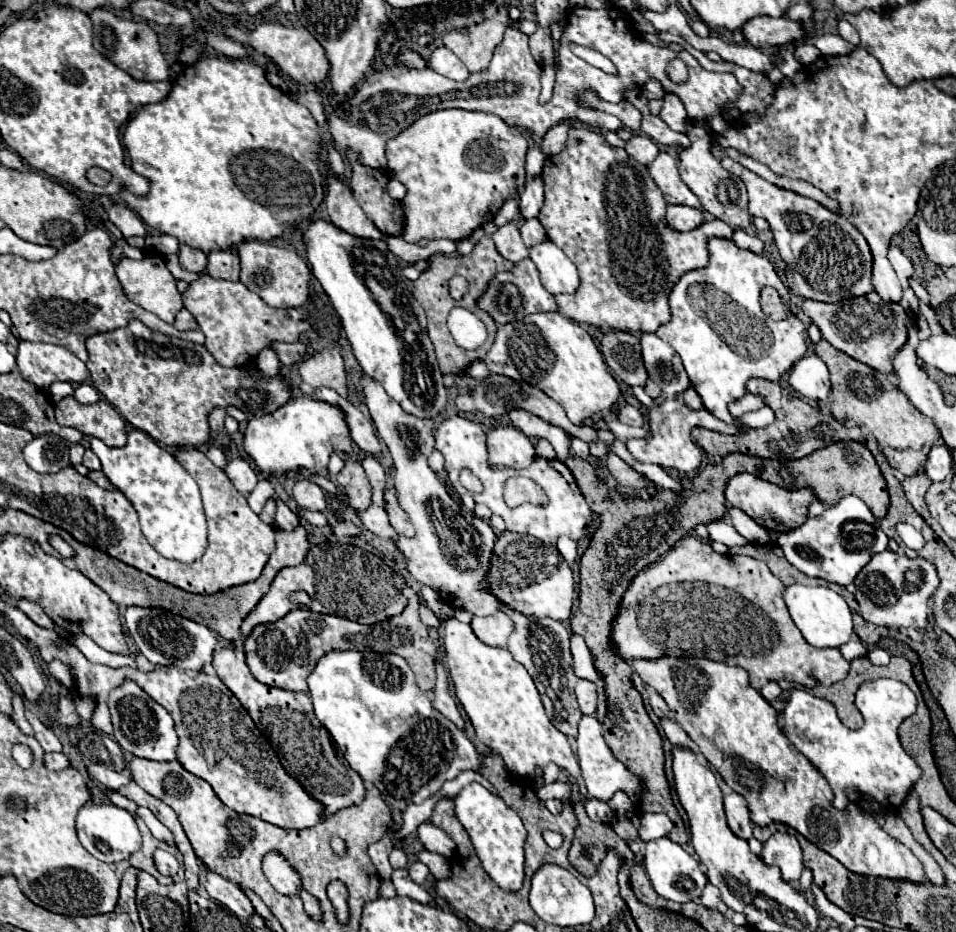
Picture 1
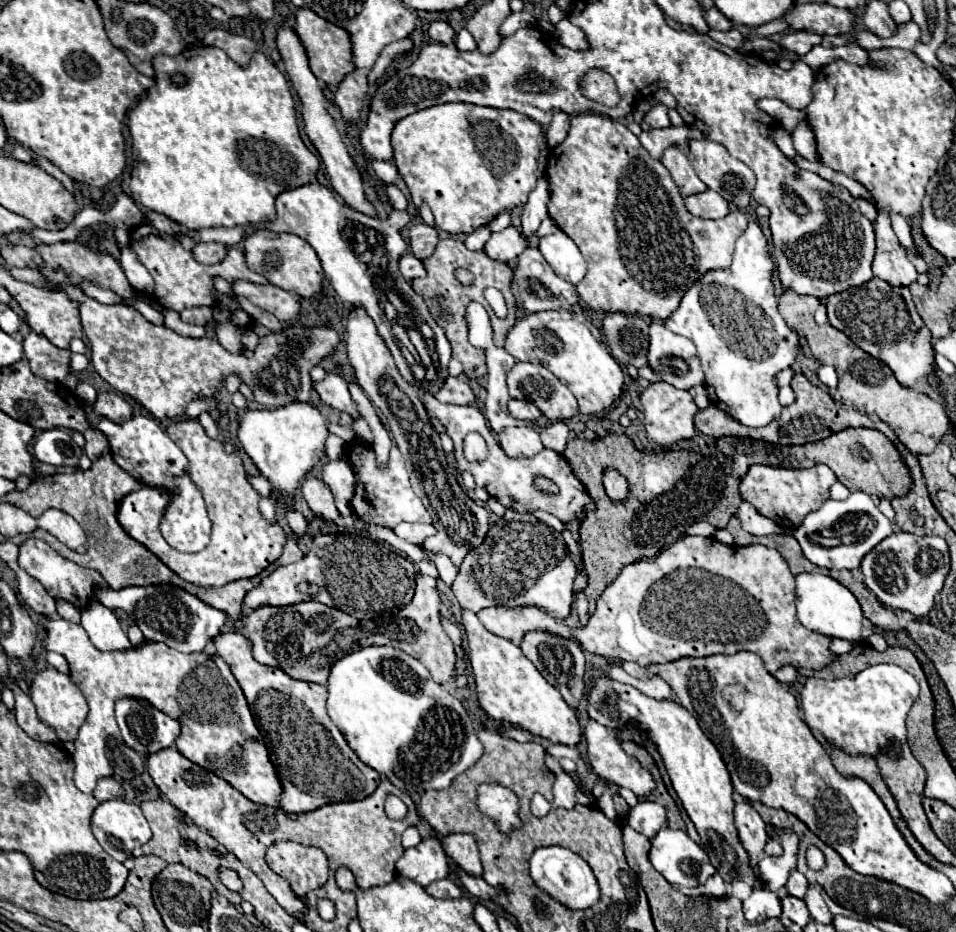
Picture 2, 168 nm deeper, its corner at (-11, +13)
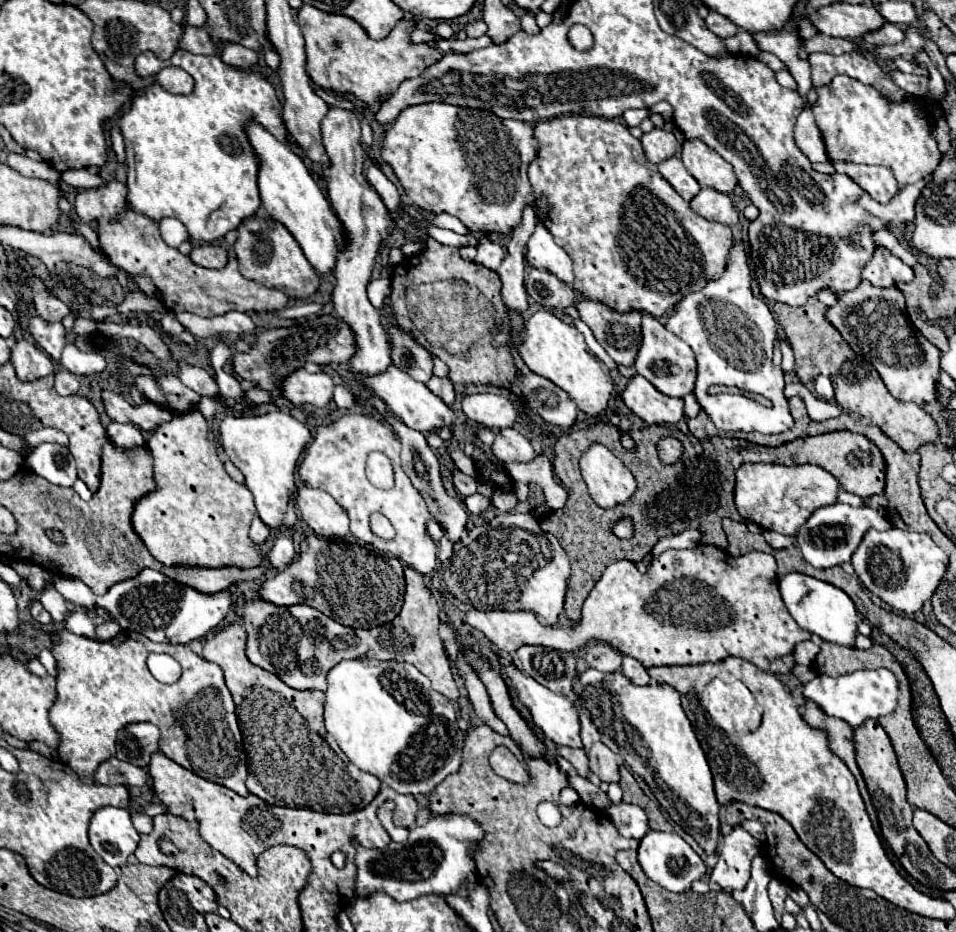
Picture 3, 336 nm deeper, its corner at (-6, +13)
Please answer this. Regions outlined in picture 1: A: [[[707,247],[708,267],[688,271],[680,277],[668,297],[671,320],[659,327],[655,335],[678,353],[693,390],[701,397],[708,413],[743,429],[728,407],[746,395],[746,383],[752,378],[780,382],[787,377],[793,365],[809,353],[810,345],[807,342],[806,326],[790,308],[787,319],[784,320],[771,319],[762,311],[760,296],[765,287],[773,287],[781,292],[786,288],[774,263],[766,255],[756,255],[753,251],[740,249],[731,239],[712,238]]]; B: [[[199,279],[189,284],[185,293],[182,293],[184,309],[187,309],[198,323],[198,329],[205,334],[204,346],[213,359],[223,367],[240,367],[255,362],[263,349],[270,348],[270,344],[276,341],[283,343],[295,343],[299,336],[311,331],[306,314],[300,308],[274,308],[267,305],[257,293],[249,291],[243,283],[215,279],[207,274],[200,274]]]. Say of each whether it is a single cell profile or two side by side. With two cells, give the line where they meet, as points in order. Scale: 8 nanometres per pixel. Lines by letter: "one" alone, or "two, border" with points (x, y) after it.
A: one
B: one

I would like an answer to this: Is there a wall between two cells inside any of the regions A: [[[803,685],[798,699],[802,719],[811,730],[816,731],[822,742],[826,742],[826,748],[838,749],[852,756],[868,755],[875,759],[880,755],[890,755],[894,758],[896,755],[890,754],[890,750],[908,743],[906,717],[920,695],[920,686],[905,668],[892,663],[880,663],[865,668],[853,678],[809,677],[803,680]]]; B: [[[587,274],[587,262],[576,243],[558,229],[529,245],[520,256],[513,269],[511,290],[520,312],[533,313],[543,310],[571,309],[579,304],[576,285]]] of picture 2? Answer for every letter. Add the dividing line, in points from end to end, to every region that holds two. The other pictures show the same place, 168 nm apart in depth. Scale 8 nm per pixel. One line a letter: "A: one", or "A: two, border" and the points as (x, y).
A: one
B: two, border (535, 242), (536, 247), (551, 268), (561, 277), (575, 285)

